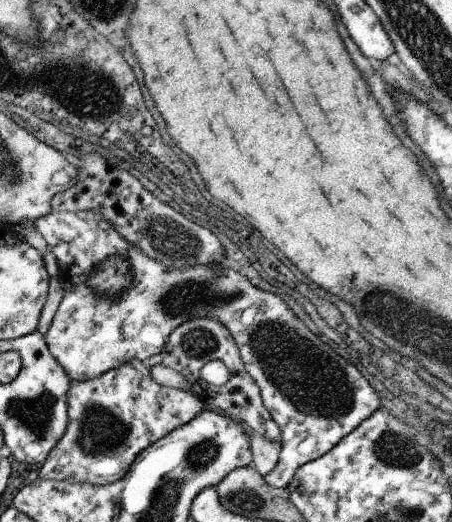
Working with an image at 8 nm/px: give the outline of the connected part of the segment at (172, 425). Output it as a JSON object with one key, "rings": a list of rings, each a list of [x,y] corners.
{"rings":[[[133,358],[126,365],[117,370],[104,372],[101,378],[85,382],[75,382],[69,386],[67,392],[68,425],[63,438],[49,452],[47,460],[43,462],[38,478],[57,481],[71,481],[81,484],[89,483],[93,486],[113,484],[130,472],[131,465],[145,452],[147,448],[165,438],[172,430],[186,425],[194,420],[207,407],[192,390],[165,387],[150,373],[143,361]]]}

